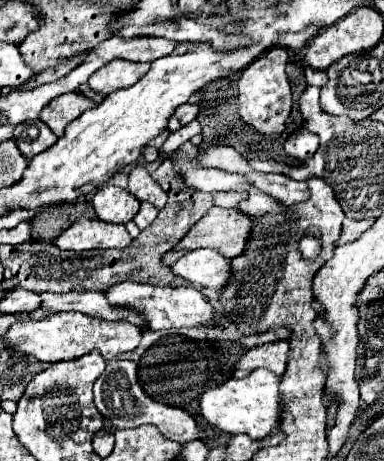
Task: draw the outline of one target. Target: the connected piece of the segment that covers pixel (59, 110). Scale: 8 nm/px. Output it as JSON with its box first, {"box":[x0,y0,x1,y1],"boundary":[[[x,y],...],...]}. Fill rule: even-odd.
{"box":[40,92,96,138],"boundary":[[[76,92],[60,94],[54,100],[50,100],[50,104],[46,104],[46,108],[42,108],[40,120],[46,126],[50,126],[50,130],[58,138],[62,138],[66,126],[90,108],[96,108],[96,104],[92,100],[86,100],[86,96],[78,96]]]}

